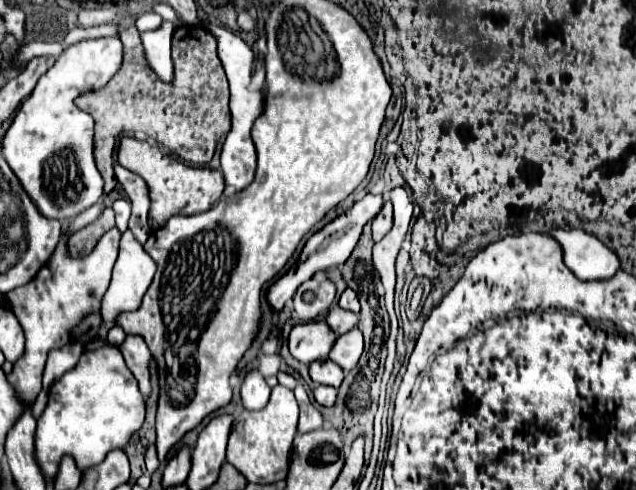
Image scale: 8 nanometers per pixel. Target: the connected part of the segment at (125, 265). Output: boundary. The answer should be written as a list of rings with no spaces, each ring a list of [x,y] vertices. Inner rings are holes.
[[[124,231],[122,233],[122,241],[120,241],[120,255],[118,255],[118,261],[116,261],[114,273],[112,273],[112,281],[110,281],[110,287],[108,287],[104,299],[102,299],[102,309],[100,309],[102,323],[100,323],[98,331],[96,331],[96,339],[100,343],[104,343],[108,339],[108,331],[114,327],[114,323],[116,323],[116,319],[118,319],[120,313],[134,311],[134,309],[140,307],[142,297],[144,297],[146,289],[150,287],[154,273],[156,273],[154,259],[136,241],[136,237],[132,235],[132,231]]]

